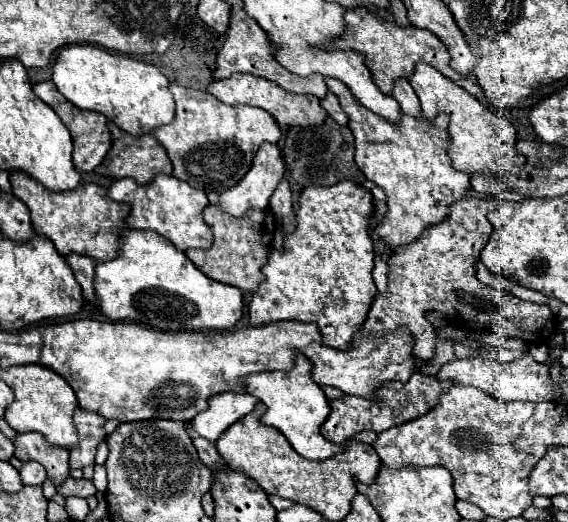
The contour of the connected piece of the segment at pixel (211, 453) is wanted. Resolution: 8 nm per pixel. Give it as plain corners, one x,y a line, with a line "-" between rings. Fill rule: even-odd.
185,423
185,425
187,425
187,433
189,433
189,437
191,437
191,441
193,441
193,445
195,445
195,449
197,449
199,457
201,457
201,461
203,461
207,467
213,467
215,463
221,463
223,459
219,457
217,449
215,449
215,443
205,441
203,437
197,437
197,433
193,433
191,423

